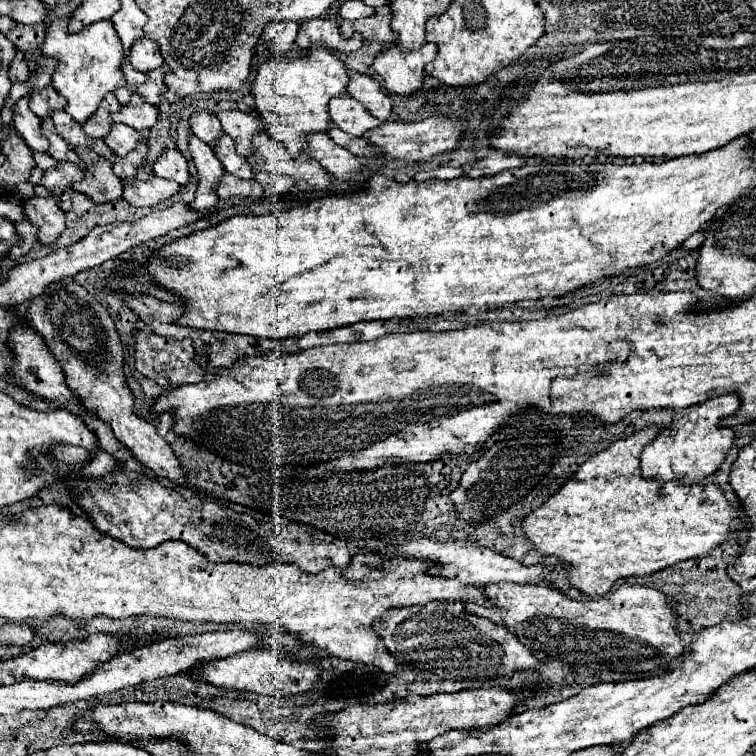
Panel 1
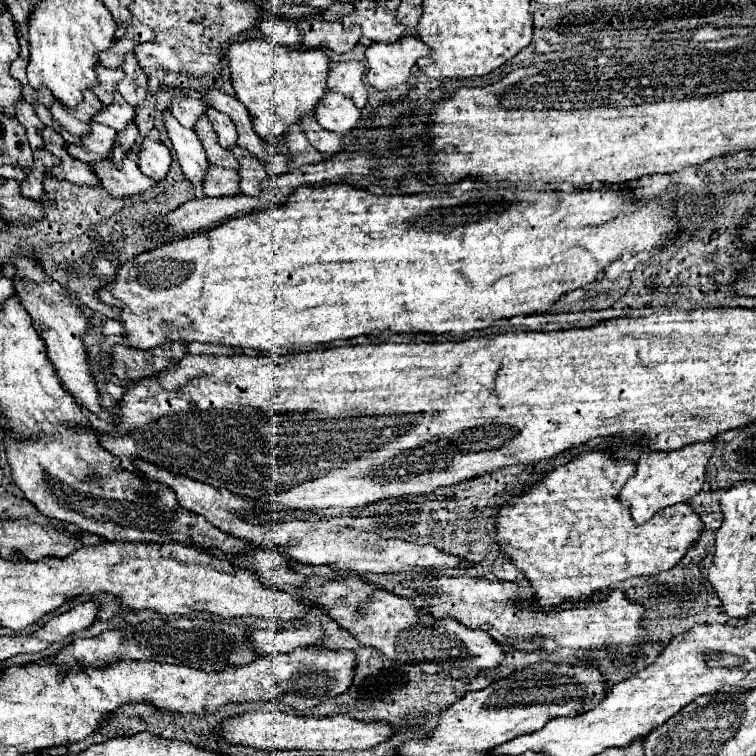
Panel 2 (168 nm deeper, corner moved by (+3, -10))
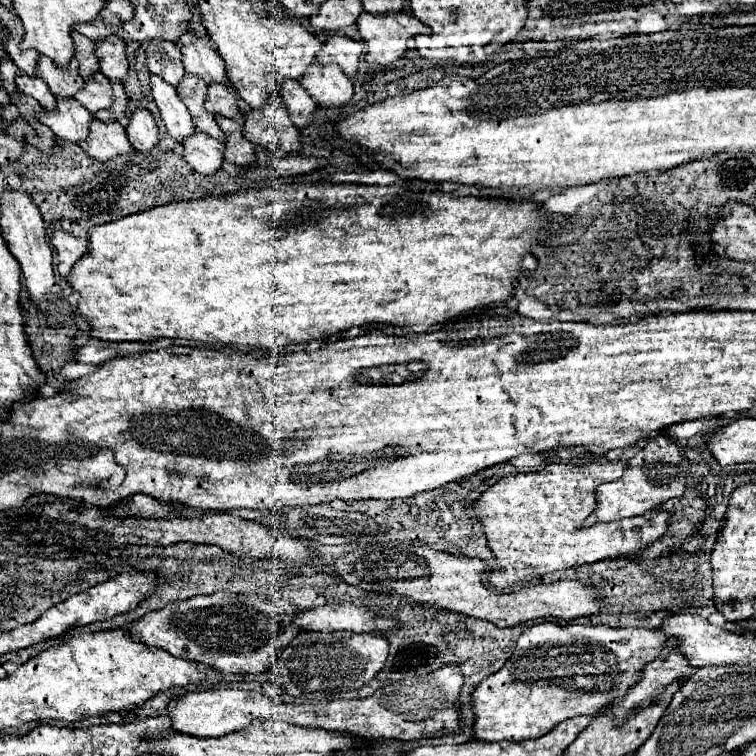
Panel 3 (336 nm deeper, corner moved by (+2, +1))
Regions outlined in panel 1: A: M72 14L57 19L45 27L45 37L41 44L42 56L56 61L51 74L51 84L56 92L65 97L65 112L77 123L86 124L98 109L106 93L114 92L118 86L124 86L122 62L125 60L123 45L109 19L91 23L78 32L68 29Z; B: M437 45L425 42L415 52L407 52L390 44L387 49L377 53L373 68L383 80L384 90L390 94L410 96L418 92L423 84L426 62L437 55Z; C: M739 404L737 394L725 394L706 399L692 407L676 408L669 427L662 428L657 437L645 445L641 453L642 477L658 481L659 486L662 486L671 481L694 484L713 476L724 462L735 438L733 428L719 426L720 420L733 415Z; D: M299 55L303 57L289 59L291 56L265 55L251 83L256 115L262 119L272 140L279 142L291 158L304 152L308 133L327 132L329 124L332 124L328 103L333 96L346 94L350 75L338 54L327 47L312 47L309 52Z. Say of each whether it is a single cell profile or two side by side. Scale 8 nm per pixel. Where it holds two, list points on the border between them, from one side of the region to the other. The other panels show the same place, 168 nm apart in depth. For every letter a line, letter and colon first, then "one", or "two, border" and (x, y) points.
A: one
B: one
C: one
D: one

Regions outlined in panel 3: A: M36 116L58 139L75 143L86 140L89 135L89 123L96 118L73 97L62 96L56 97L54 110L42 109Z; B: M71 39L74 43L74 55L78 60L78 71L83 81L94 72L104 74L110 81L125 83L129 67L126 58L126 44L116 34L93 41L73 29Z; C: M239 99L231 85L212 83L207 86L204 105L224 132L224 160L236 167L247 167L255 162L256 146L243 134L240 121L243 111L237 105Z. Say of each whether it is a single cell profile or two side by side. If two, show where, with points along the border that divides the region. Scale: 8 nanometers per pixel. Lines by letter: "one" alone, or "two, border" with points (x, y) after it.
A: one
B: two, border (94, 41), (93, 54), (96, 57), (100, 70)
C: two, border (214, 115), (220, 113), (239, 121)

